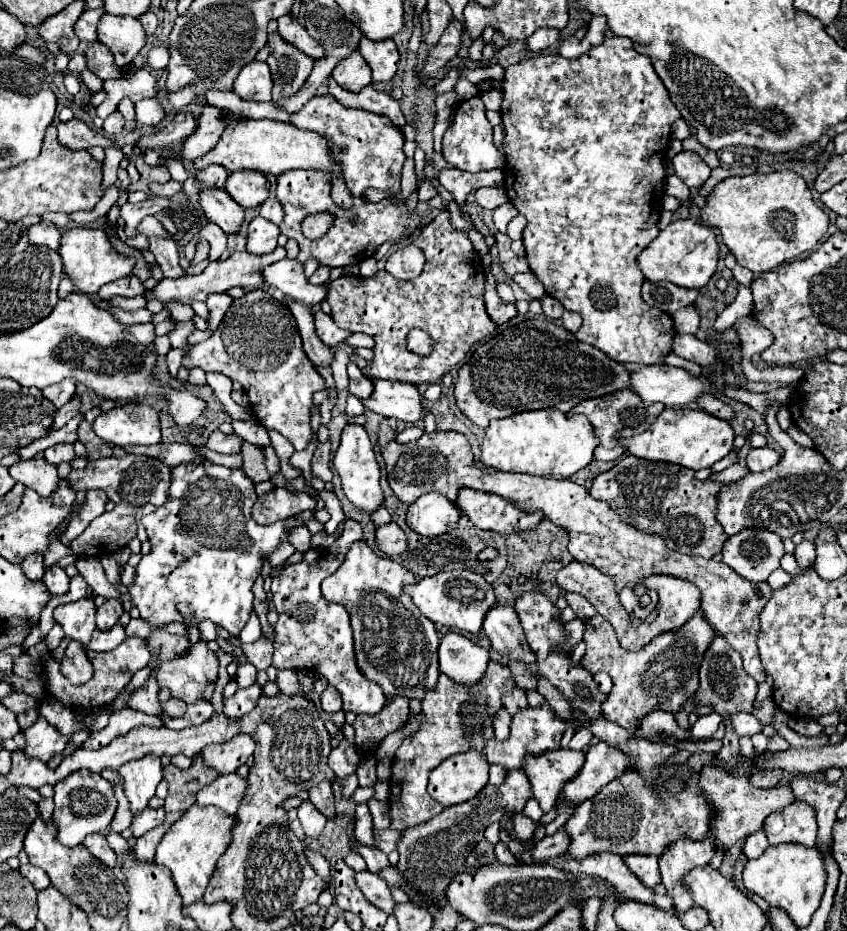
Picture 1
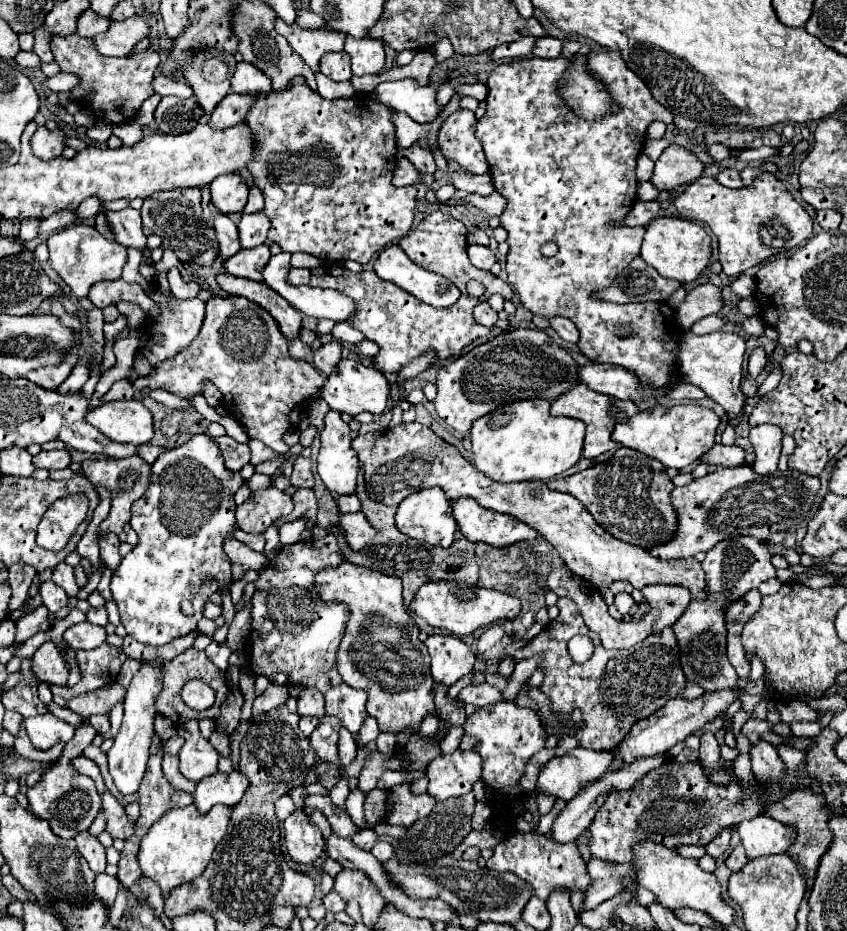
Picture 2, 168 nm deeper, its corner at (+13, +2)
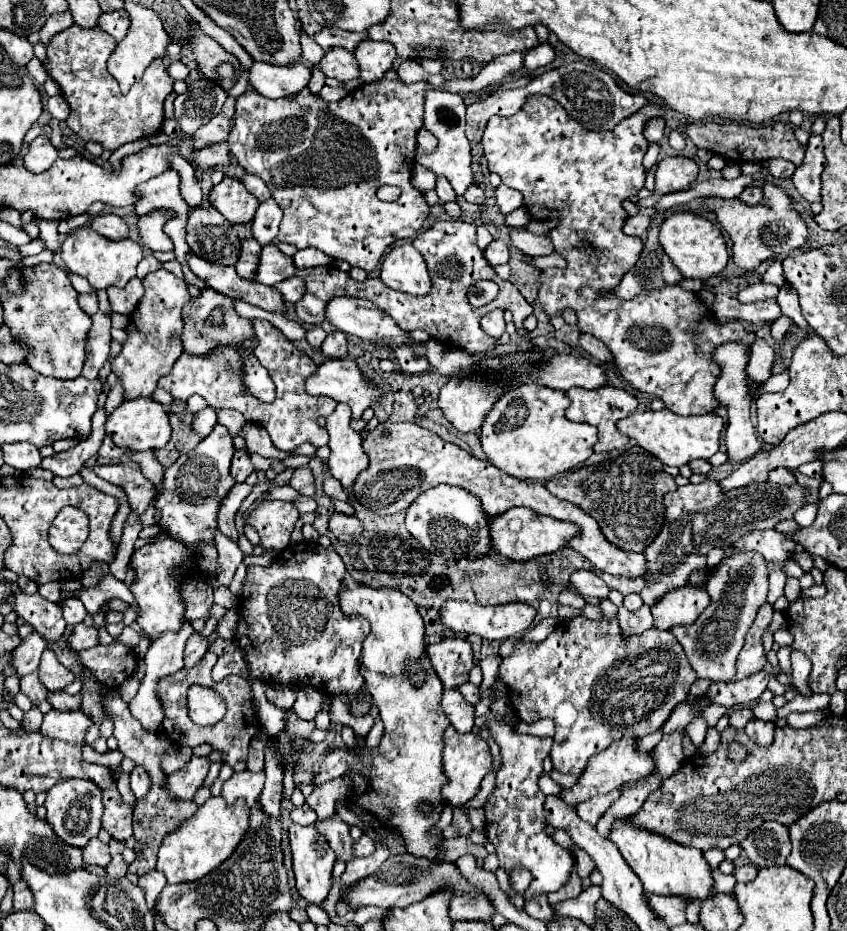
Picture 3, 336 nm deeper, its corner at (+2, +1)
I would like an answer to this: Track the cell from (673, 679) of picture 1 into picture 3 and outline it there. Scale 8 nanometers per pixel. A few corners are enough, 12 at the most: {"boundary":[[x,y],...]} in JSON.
{"boundary":[[557,623],[499,677],[575,777],[697,679],[671,631]]}

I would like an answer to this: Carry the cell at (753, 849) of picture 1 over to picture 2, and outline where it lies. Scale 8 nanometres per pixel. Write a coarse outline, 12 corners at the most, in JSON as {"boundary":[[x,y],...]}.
{"boundary":[[742,844],[728,854],[730,872],[742,870],[748,862]]}

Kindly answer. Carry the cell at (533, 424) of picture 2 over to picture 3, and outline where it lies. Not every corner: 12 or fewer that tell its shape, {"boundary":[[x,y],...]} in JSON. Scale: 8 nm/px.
{"boundary":[[511,389],[481,445],[503,473],[549,481],[593,455],[563,391]]}

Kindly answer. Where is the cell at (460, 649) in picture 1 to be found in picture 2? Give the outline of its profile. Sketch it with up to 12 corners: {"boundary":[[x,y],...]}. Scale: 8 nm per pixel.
{"boundary":[[428,636],[432,678],[452,686],[474,668],[472,648],[456,636]]}

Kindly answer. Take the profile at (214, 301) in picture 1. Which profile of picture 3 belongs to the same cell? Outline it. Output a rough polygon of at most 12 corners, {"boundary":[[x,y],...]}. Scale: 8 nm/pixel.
{"boundary":[[181,277],[143,279],[113,361],[125,399],[149,397],[183,353]]}

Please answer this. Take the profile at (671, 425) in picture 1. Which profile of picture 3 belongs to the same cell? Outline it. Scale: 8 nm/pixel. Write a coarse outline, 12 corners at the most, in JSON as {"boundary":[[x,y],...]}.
{"boundary":[[635,411],[619,431],[663,465],[719,451],[717,413]]}

